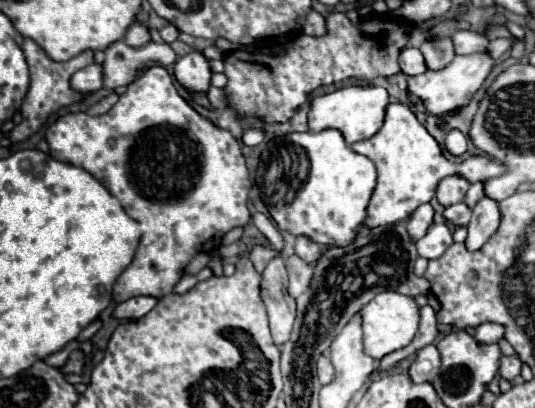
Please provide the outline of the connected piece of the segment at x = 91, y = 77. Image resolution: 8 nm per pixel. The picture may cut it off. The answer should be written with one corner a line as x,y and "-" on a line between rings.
99,64
85,66
71,76
71,88
81,94
91,94
103,86
103,70

